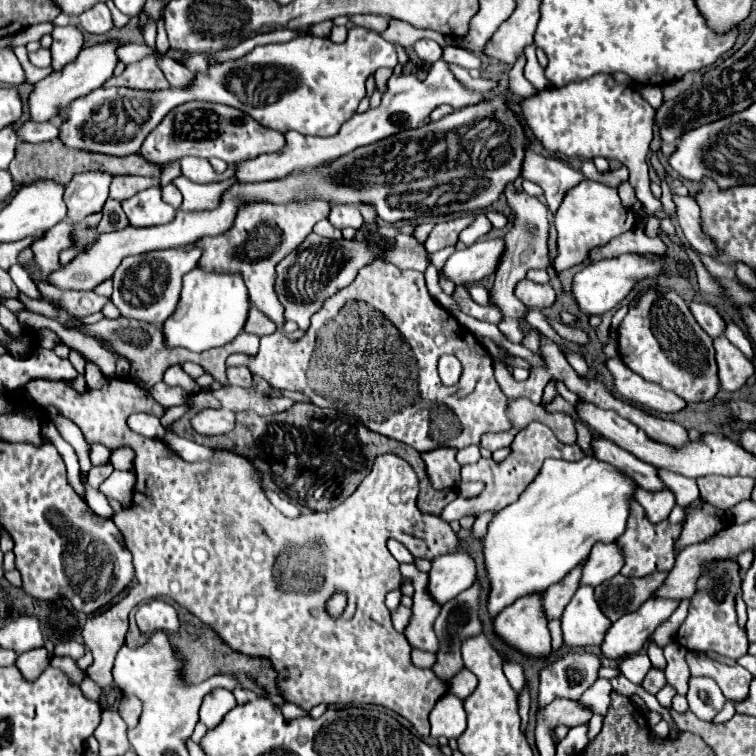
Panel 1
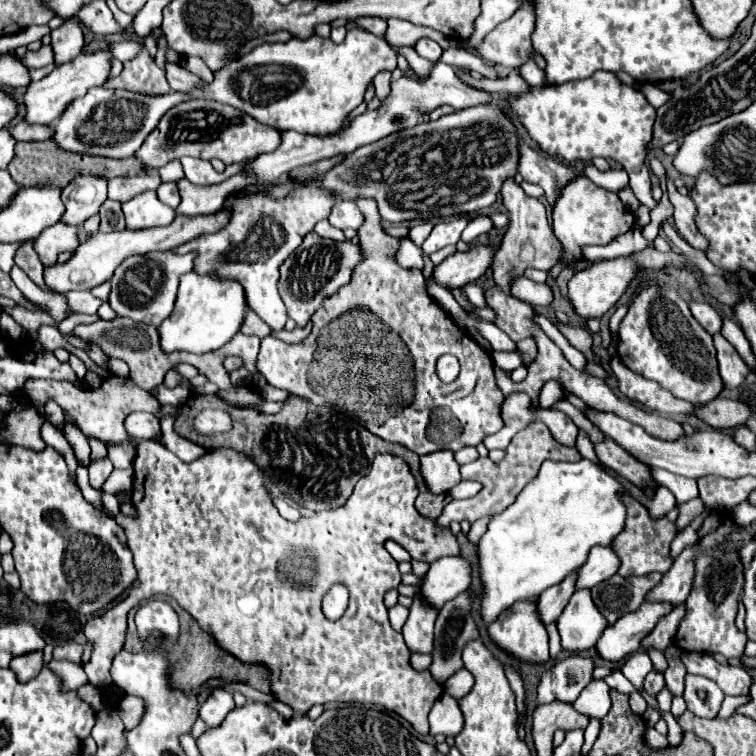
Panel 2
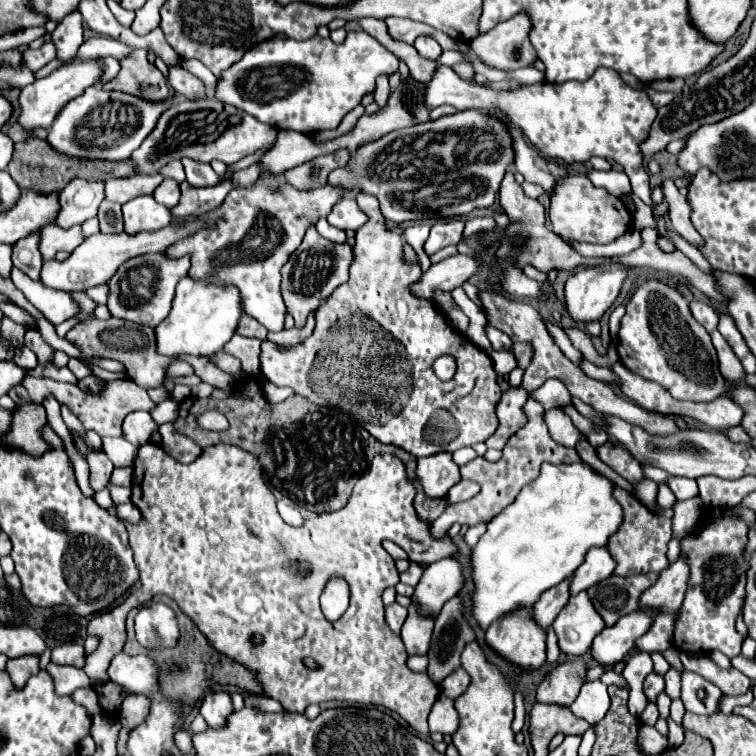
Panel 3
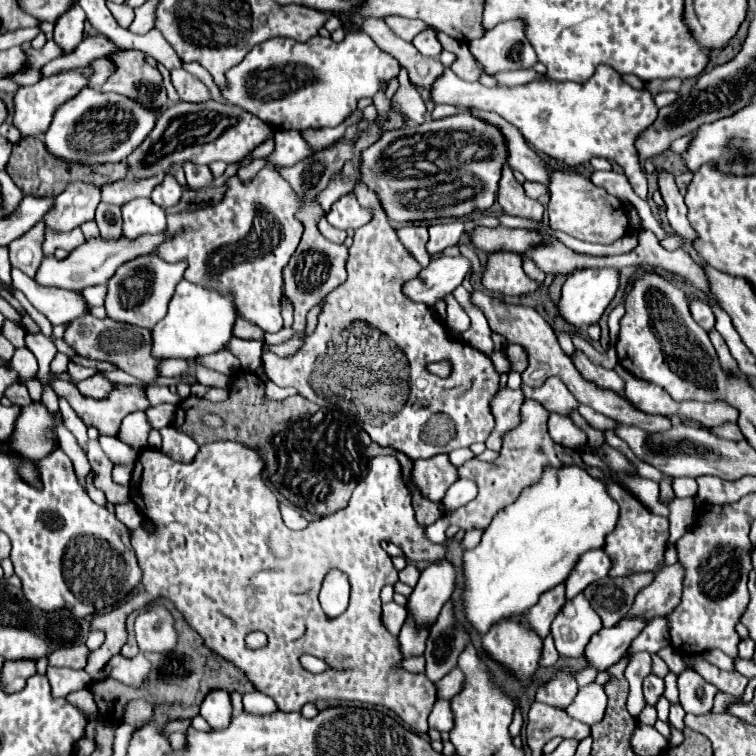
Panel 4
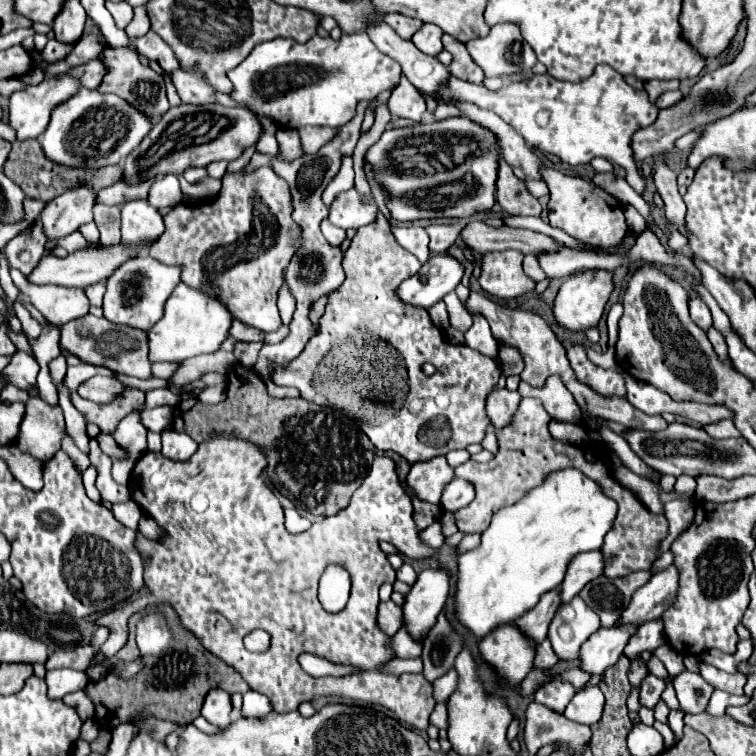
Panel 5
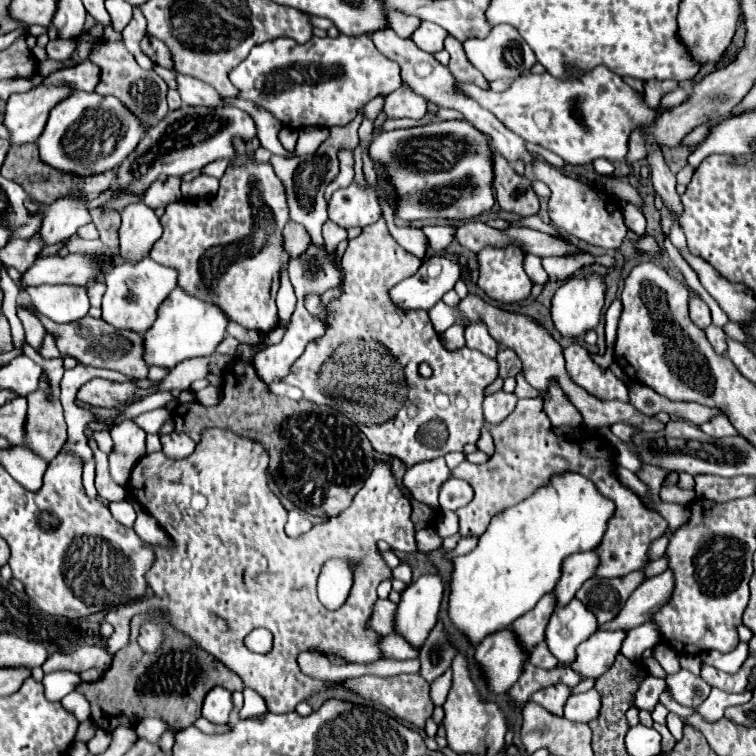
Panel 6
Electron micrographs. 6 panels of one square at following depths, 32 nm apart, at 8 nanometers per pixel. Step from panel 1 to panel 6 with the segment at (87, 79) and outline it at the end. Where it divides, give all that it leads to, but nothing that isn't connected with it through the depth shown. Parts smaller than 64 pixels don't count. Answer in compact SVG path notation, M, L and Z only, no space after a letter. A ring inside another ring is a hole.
M36 86L24 94L12 94L2 118L2 124L10 132L10 144L18 146L36 142L44 130L52 104L58 104L68 94L68 86Z

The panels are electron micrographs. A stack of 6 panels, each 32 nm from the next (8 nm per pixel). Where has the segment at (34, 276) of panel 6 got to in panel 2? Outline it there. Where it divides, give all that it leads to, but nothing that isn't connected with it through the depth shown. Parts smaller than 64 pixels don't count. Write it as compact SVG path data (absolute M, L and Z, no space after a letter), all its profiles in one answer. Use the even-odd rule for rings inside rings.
M218 210L214 214L206 214L206 216L176 216L172 224L162 226L162 228L150 228L150 230L122 230L122 232L110 232L110 234L102 234L96 232L92 234L86 242L82 242L72 258L64 264L56 262L44 268L44 282L48 288L56 290L56 292L70 292L70 290L90 290L106 280L112 278L114 270L130 256L138 256L138 254L148 254L148 252L164 252L164 250L172 250L178 244L184 244L200 234L208 234L208 232L216 232L220 230L224 224L228 222L228 210Z

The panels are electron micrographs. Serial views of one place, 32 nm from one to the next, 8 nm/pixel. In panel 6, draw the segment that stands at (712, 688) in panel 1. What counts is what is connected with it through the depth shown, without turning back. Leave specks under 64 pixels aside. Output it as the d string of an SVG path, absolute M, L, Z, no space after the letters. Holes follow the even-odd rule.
M688 670L668 674L664 680L670 696L682 706L698 706L710 692L710 686L700 676L694 676Z

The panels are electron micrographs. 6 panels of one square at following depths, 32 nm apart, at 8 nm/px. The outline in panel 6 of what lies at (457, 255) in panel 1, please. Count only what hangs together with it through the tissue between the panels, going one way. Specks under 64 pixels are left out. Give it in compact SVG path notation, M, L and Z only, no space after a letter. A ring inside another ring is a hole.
M440 256L424 260L420 270L396 284L388 296L400 310L430 310L448 290L454 288L460 278L460 266Z

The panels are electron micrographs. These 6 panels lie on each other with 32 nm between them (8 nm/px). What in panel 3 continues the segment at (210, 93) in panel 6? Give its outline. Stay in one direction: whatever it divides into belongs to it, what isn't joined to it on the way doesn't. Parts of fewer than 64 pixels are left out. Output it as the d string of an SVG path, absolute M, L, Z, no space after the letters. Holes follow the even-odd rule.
M180 66L170 68L168 80L170 80L170 86L176 90L176 94L186 98L186 100L202 100L202 98L206 98L206 86L202 84L202 80L196 78L194 74L186 72Z

